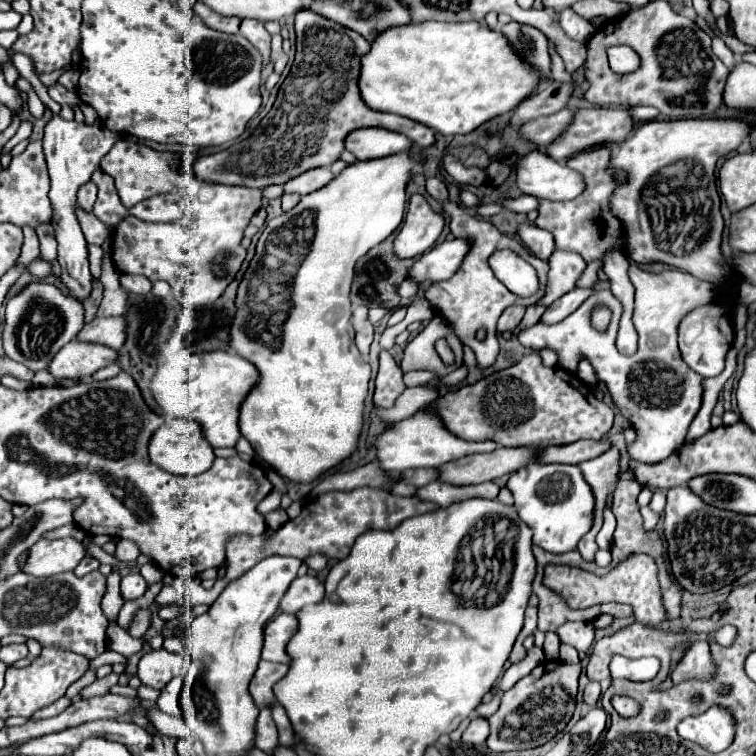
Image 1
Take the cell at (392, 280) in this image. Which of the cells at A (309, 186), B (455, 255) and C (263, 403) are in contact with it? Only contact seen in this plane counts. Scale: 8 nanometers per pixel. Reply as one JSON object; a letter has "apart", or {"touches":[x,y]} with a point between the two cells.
{"A":"apart","B":{"touches":[411,267]},"C":{"touches":[355,268]}}

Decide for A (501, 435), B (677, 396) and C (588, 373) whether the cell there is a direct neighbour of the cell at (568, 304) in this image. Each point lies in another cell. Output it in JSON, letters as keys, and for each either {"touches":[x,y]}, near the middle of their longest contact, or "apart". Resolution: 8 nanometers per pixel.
{"A":"apart","B":{"touches":[569,314]},"C":"apart"}

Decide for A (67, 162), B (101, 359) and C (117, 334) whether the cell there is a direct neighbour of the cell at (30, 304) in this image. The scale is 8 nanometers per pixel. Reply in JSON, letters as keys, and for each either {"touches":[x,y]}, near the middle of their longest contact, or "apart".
{"A":{"touches":[72,297]},"B":{"touches":[57,352]},"C":{"touches":[80,331]}}

